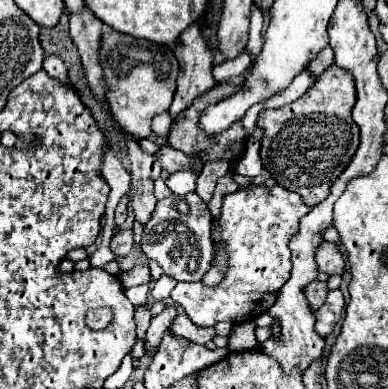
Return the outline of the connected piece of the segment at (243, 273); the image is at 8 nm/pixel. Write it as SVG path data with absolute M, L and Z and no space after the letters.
M249 186L225 196L219 226L213 224L215 244L223 240L229 252L225 280L217 288L207 288L201 282L177 282L171 298L185 308L185 314L197 326L215 326L221 320L245 322L267 312L277 298L277 290L289 280L289 242L297 234L299 220L309 210L297 192L281 186L273 186L271 190L265 186Z

